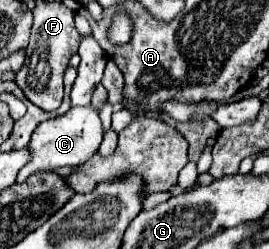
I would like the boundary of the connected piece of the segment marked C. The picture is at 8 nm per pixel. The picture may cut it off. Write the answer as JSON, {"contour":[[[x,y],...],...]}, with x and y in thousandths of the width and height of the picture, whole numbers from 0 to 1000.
{"contour":[[[316,426],[316,434],[257,434],[242,458],[167,482],[130,514],[115,538],[115,562],[100,578],[100,602],[115,618],[115,643],[71,683],[63,731],[93,731],[115,699],[130,691],[190,691],[234,667],[294,667],[316,659],[346,618],[361,618],[368,586],[383,562],[383,522],[375,522],[375,482],[353,434]]]}

